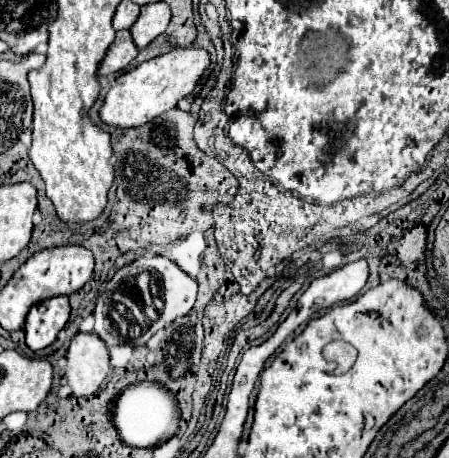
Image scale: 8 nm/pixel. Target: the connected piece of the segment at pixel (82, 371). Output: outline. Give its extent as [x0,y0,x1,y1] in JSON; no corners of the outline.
[64,313,112,397]

